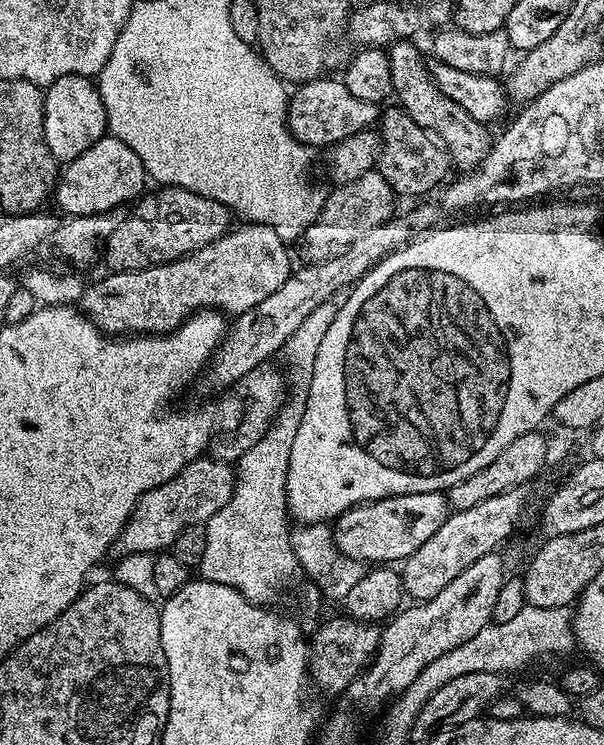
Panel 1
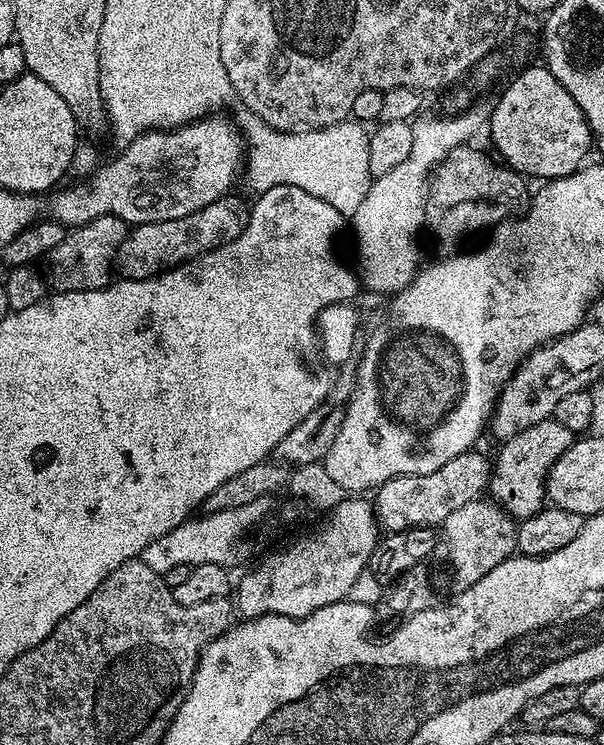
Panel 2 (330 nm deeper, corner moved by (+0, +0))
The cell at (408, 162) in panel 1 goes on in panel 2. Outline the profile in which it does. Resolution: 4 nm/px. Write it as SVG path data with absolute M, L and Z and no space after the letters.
M463 146L453 149L440 164L433 168L430 183L427 185L427 200L425 202L425 218L427 231L432 231L436 244L441 248L441 253L452 254L461 247L460 244L467 236L475 232L491 229L493 226L504 223L513 214L520 214L527 209L530 203L530 188L526 185L525 177L519 172L513 172L503 163L483 156L476 146Z

